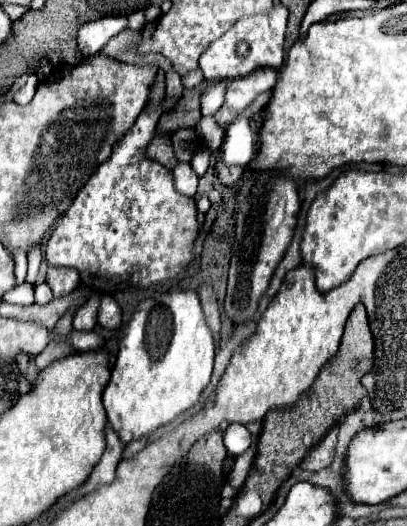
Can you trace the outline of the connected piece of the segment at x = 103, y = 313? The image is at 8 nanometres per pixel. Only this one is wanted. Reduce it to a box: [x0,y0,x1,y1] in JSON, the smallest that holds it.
[98,296,122,330]

